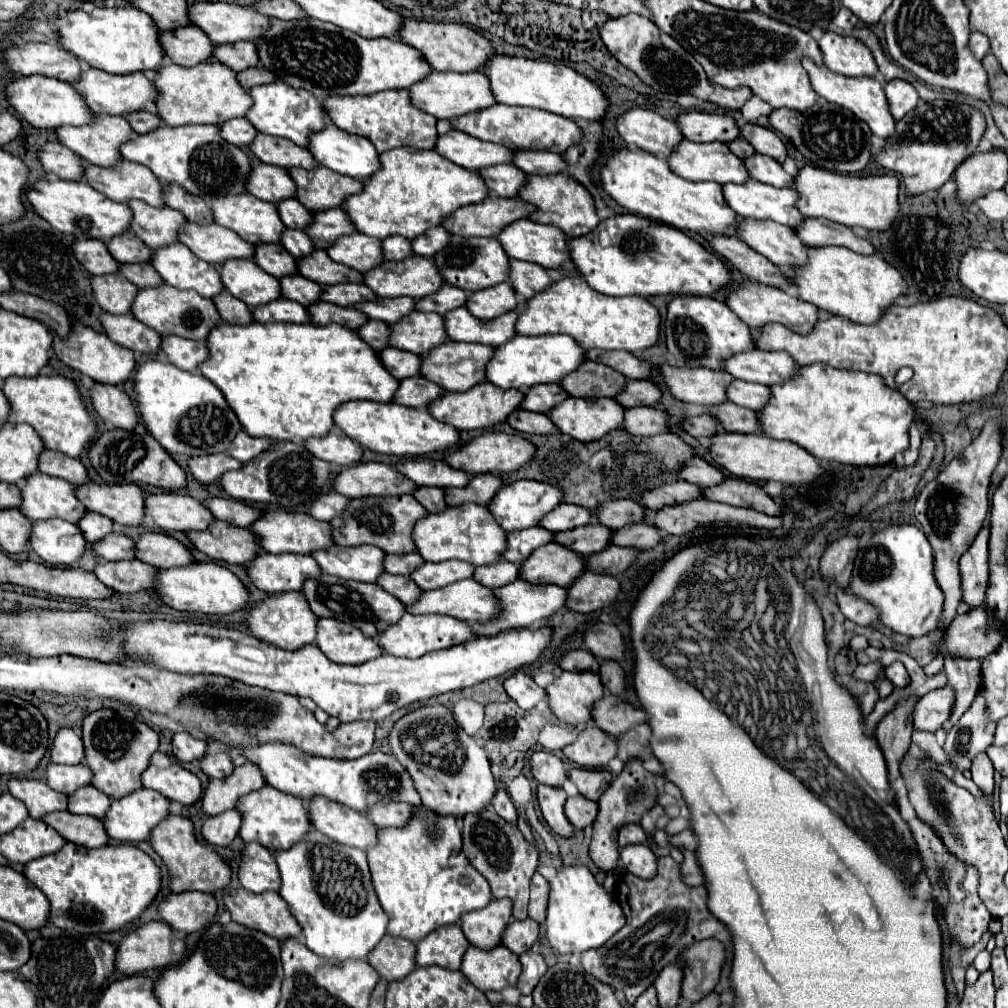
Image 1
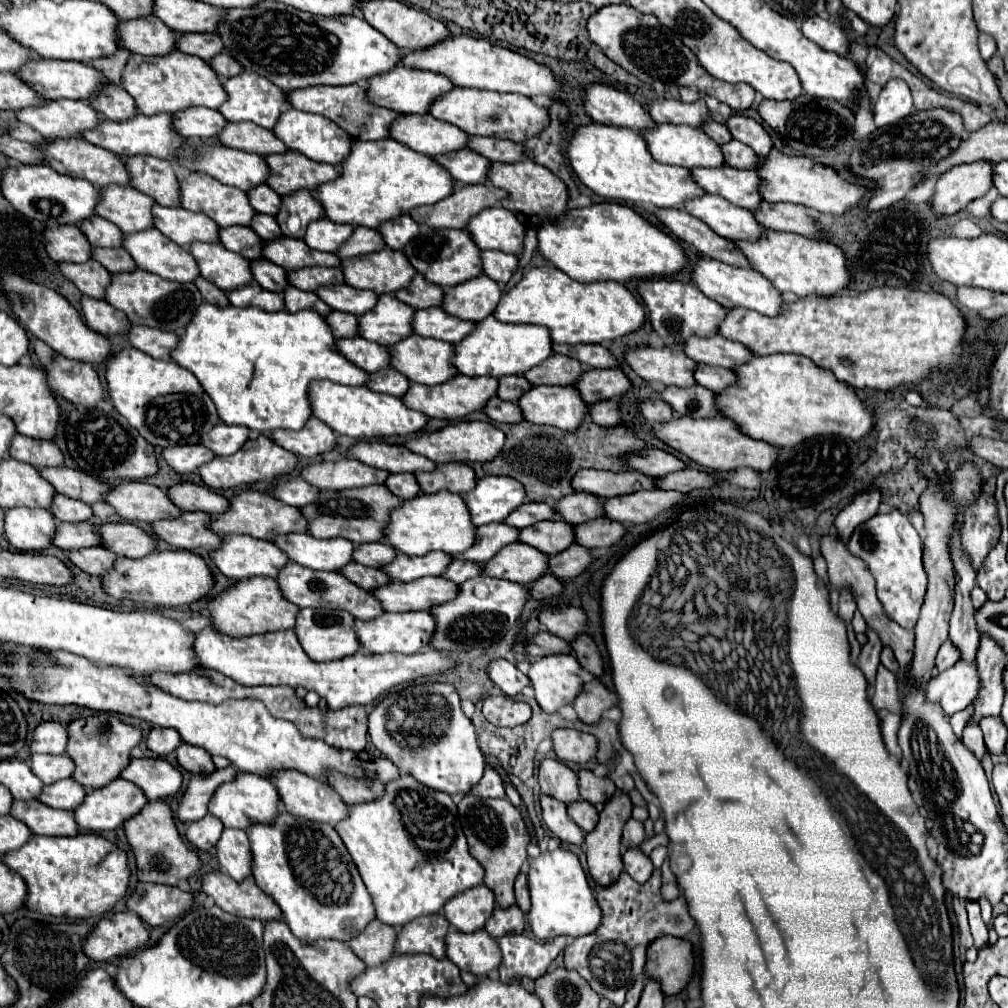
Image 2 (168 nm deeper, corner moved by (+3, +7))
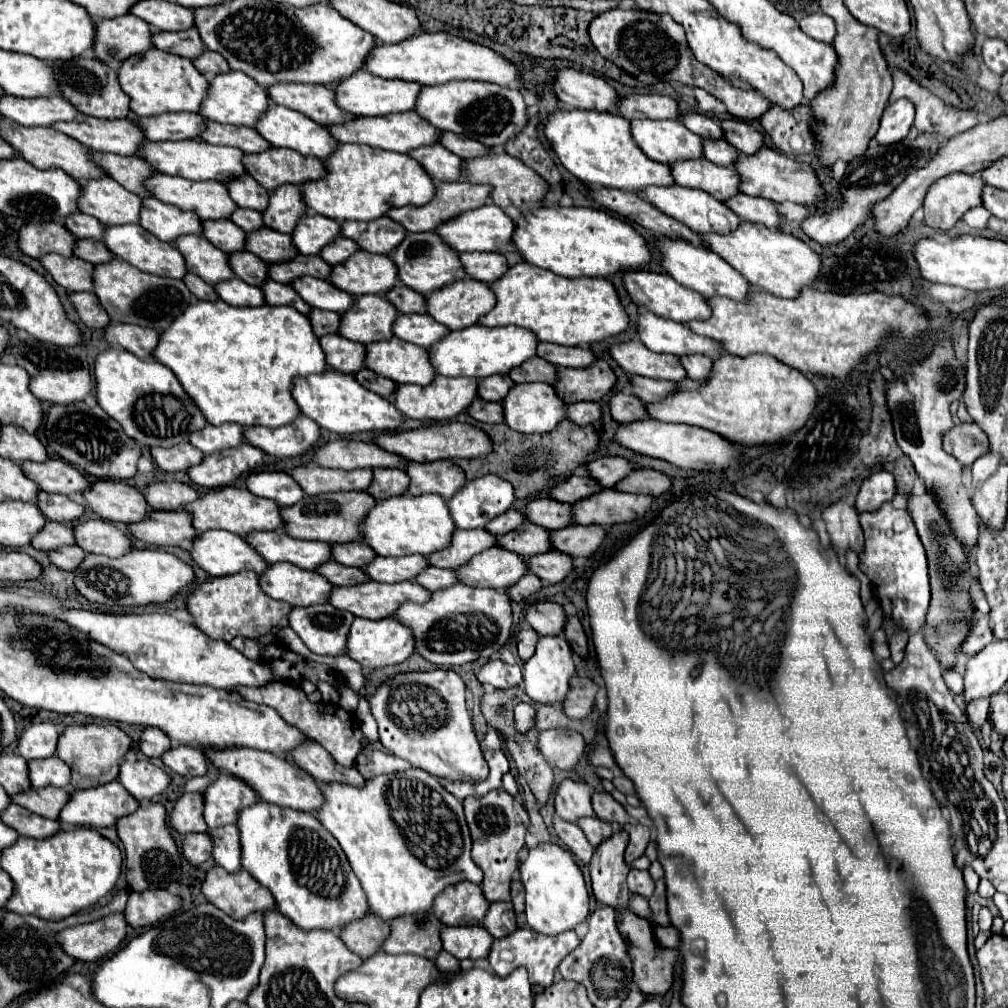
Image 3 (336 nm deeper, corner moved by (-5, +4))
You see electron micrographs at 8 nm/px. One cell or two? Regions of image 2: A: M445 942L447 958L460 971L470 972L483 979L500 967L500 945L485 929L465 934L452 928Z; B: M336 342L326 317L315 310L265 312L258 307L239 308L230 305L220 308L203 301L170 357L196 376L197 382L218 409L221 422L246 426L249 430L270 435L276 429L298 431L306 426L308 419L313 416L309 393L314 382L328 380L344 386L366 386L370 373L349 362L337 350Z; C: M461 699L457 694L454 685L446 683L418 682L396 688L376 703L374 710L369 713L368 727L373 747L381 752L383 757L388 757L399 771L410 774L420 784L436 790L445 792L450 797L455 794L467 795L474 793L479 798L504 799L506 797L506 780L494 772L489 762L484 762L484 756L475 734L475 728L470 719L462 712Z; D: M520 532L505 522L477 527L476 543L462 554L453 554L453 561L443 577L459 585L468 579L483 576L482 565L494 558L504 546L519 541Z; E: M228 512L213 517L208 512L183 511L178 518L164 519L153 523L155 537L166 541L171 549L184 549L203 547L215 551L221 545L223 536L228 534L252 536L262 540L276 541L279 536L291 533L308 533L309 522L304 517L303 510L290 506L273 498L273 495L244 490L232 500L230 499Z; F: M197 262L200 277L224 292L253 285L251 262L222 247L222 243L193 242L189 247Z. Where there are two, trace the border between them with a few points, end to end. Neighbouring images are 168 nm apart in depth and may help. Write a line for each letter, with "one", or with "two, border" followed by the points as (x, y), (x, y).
A: one
B: one
C: two, border (489, 765), (484, 769), (482, 776), (470, 790), (471, 792)
D: two, border (453, 559), (468, 559), (482, 564)
E: two, border (215, 517), (210, 527), (222, 536)
F: one

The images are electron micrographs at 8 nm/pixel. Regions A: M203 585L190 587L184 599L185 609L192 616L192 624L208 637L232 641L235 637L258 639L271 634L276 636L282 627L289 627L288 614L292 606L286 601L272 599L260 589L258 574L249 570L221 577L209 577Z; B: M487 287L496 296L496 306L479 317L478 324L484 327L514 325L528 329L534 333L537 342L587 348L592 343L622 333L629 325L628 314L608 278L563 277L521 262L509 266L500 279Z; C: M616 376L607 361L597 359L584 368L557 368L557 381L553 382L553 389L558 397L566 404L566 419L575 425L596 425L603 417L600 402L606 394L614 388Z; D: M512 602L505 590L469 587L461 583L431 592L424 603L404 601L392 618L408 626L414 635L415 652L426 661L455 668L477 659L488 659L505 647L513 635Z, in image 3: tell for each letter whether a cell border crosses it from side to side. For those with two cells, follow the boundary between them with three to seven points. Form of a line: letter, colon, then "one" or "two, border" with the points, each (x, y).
A: one
B: one
C: two, border (599, 403), (582, 400), (566, 404)
D: one

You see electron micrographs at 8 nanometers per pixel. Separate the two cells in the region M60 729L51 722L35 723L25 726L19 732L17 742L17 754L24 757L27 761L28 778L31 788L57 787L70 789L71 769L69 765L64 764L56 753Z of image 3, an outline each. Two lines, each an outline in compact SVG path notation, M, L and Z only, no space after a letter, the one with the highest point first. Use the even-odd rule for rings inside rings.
M51 722L35 723L25 726L19 732L17 754L26 761L45 759L56 753L60 729Z
M56 754L27 762L31 788L57 787L70 789L71 769Z

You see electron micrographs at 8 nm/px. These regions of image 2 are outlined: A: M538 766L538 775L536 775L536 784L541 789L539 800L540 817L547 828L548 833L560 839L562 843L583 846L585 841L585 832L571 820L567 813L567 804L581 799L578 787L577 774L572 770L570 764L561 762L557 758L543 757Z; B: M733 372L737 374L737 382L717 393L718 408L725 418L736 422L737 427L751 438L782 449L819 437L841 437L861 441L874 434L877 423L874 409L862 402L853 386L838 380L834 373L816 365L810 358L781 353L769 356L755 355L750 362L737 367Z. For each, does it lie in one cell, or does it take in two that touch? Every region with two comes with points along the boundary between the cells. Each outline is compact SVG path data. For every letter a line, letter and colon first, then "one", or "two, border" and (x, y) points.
A: two, border (541, 793), (554, 797), (566, 805)
B: one

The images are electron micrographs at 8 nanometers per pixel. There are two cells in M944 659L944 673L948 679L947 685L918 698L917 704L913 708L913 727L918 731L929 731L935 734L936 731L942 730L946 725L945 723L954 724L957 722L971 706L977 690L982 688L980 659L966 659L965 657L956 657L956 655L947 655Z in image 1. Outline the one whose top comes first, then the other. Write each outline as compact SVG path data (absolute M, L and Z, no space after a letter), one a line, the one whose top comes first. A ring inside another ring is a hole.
M947 655L944 659L947 685L955 690L955 703L949 719L949 722L954 724L969 709L977 690L982 688L981 660L966 659L965 657L956 657L956 655Z
M949 685L937 688L918 698L913 708L913 727L918 731L936 733L949 722L955 703L955 690Z

